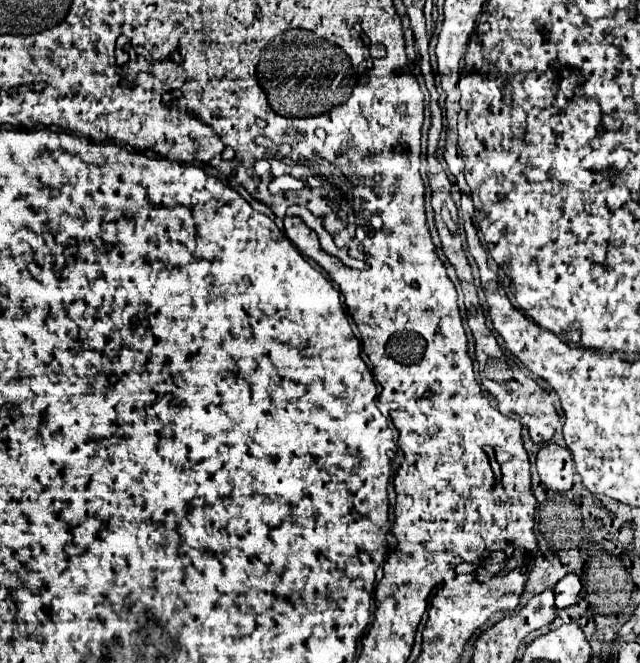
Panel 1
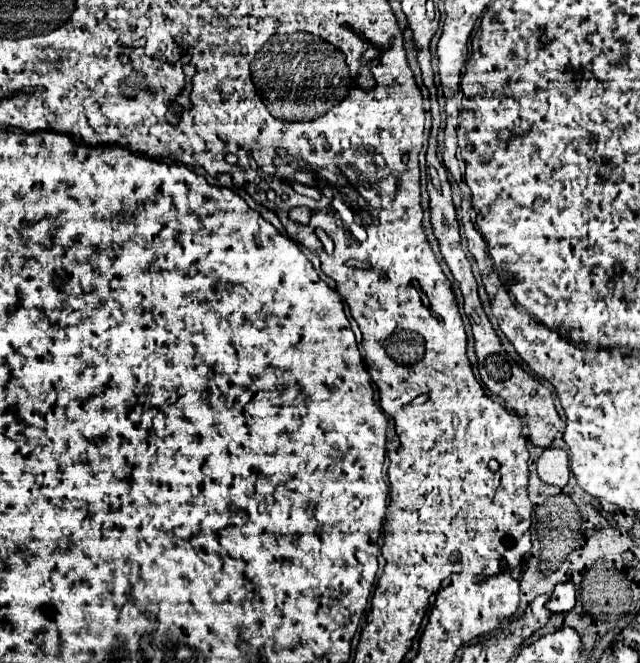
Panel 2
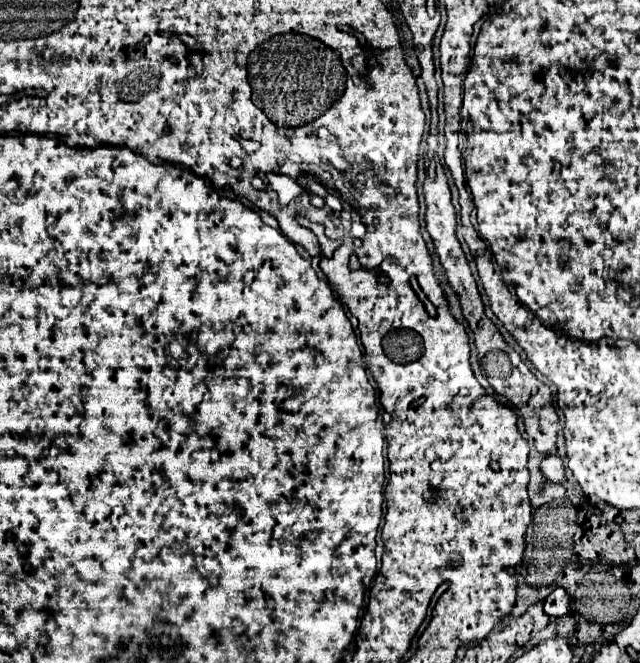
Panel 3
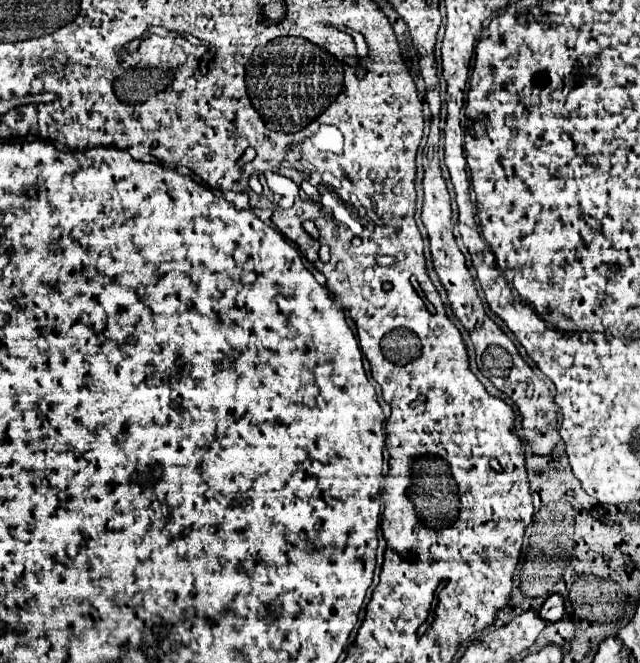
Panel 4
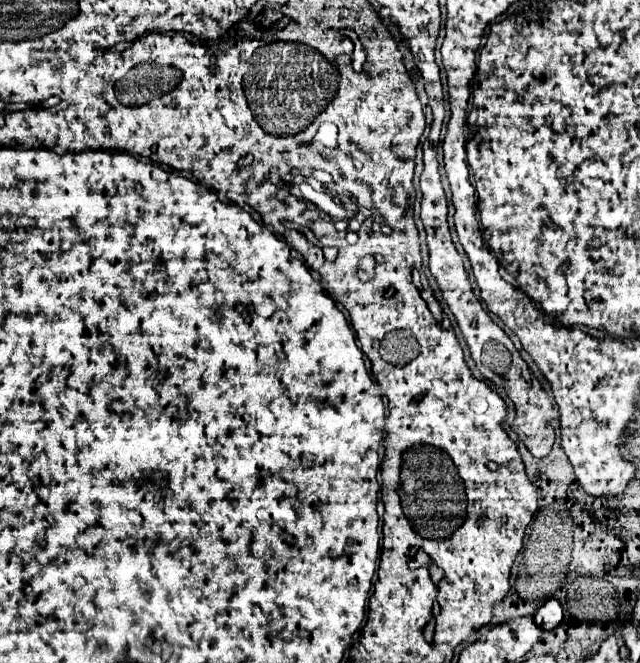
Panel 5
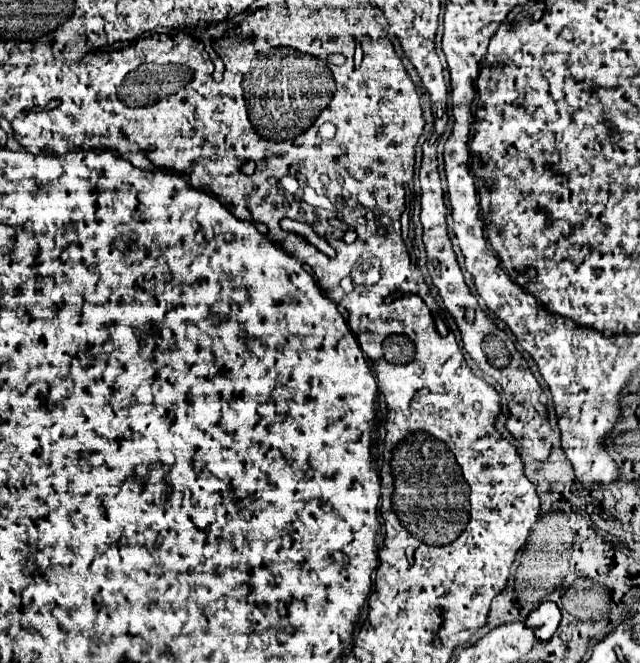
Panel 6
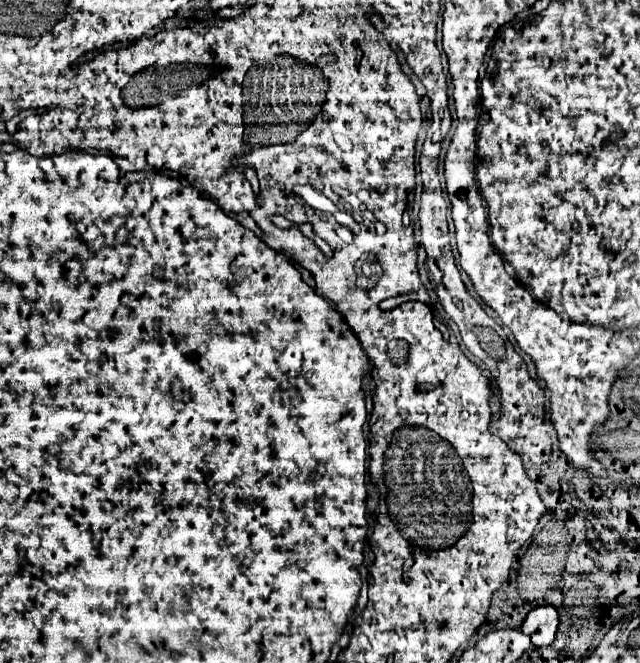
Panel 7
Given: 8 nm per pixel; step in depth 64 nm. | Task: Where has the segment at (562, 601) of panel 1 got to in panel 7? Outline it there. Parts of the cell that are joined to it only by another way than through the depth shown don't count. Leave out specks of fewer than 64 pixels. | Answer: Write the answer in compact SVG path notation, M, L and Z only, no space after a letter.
M538 606L530 610L526 620L522 622L522 632L530 636L532 646L550 646L554 642L554 634L558 628L558 612L554 606Z

